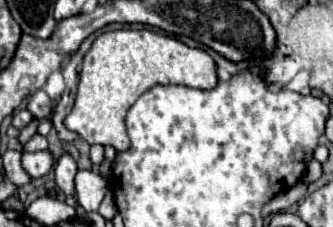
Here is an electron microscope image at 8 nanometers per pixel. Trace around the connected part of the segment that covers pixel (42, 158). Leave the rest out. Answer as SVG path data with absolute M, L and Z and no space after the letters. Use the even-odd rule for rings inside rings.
M23 152L21 164L27 174L41 174L41 162L53 162L51 154L45 152Z

